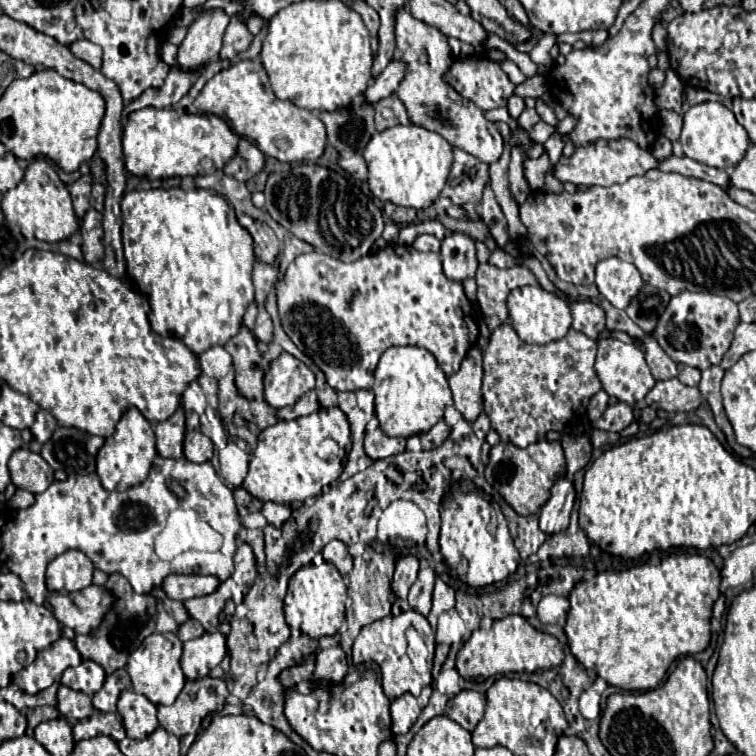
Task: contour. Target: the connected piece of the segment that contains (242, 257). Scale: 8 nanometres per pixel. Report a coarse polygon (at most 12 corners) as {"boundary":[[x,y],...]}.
{"boundary":[[204,188],[124,194],[126,272],[194,354],[254,300],[252,236]]}

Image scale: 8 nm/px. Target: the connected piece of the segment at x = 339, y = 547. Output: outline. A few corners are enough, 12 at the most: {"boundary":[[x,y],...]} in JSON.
{"boundary":[[340,540],[328,542],[324,560],[346,576],[352,570],[352,556]]}

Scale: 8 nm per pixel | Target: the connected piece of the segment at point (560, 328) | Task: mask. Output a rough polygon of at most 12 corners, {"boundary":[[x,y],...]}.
{"boundary":[[540,284],[508,296],[512,328],[548,344],[572,326],[568,302]]}

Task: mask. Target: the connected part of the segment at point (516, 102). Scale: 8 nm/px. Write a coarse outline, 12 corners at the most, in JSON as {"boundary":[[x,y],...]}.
{"boundary":[[520,96],[508,98],[508,112],[514,120],[522,114],[526,104]]}

